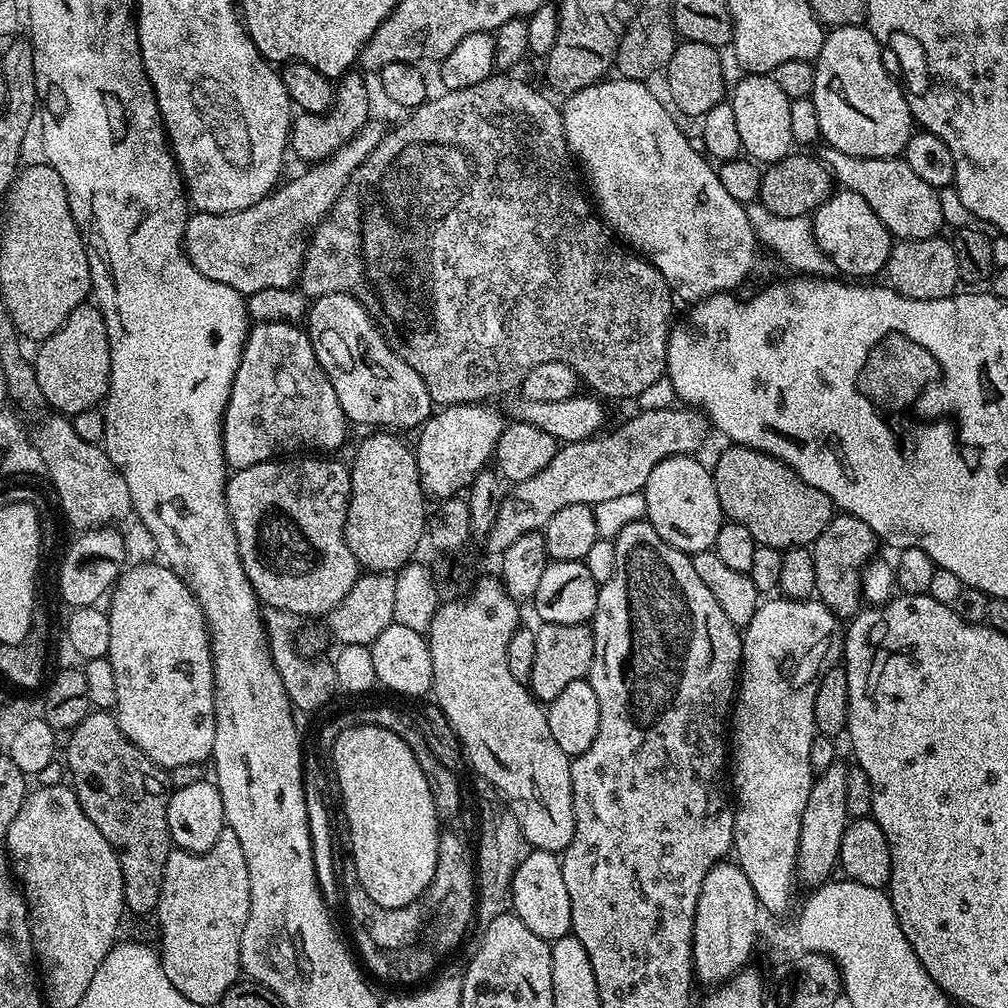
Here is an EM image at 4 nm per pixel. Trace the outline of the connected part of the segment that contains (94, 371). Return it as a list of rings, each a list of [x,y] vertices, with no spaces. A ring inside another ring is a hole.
[[[85,302],[77,306],[72,311],[70,318],[49,340],[43,341],[40,348],[34,355],[34,367],[38,386],[42,386],[45,405],[53,404],[57,413],[69,418],[77,416],[80,412],[85,412],[88,408],[96,408],[97,405],[108,395],[108,383],[110,382],[110,342],[108,341],[108,331],[104,321],[104,313],[100,311],[95,303]]]

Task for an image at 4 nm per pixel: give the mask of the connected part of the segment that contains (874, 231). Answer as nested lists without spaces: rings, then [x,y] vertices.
[[[847,190],[833,191],[827,202],[816,209],[811,222],[818,246],[822,246],[834,262],[837,273],[848,278],[872,278],[875,272],[885,271],[894,238],[886,226],[882,226],[878,214],[866,206],[866,198],[862,198],[862,194]]]

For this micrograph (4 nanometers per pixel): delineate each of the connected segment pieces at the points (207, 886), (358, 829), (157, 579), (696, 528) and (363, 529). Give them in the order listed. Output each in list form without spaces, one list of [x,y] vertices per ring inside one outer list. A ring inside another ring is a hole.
[[[225,830],[218,838],[218,842],[214,842],[214,846],[210,846],[210,850],[205,852],[169,851],[166,858],[166,866],[164,867],[164,877],[162,878],[160,901],[156,903],[154,916],[155,919],[160,919],[160,944],[158,943],[160,964],[166,970],[166,978],[170,978],[170,982],[174,986],[174,990],[178,990],[178,994],[186,994],[186,998],[190,998],[190,1002],[198,1002],[201,1006],[208,1006],[208,1004],[212,1004],[212,1006],[219,1005],[220,999],[232,989],[232,985],[237,983],[242,976],[240,947],[242,946],[242,930],[246,926],[246,918],[249,914],[250,870],[246,870],[246,854],[242,854],[242,846],[238,842],[238,834]]]
[[[360,725],[338,735],[333,742],[330,764],[335,769],[339,799],[340,796],[344,799],[342,816],[352,843],[352,861],[357,866],[362,890],[366,890],[366,894],[383,908],[401,908],[414,902],[427,889],[428,872],[432,872],[432,851],[438,851],[442,841],[442,824],[437,819],[432,797],[433,785],[422,772],[418,759],[410,746],[390,730],[376,725]]]
[[[156,562],[137,563],[132,567],[129,567],[116,581],[106,604],[110,622],[110,650],[106,659],[110,662],[110,666],[114,666],[114,682],[118,685],[118,698],[114,709],[116,721],[122,734],[126,734],[126,738],[130,738],[130,742],[134,742],[134,746],[138,746],[138,750],[142,750],[142,754],[146,754],[146,758],[153,760],[157,768],[171,770],[178,766],[203,765],[212,755],[216,726],[216,687],[212,669],[212,645],[208,634],[208,623],[204,620],[204,611],[200,601],[192,597],[190,589],[174,575],[171,568],[161,566]]]
[[[695,455],[671,456],[658,462],[658,466],[654,466],[643,490],[646,519],[658,530],[658,534],[662,534],[667,544],[689,554],[709,551],[715,545],[718,530],[726,522],[716,484],[712,480],[712,473],[707,467],[704,469],[696,459]]]
[[[376,430],[373,436],[368,436],[360,444],[356,457],[350,460],[352,473],[352,493],[348,499],[348,522],[346,539],[356,555],[359,567],[368,572],[387,572],[396,574],[413,559],[416,547],[426,536],[424,526],[424,503],[426,497],[420,481],[420,471],[416,461],[416,453],[411,443],[399,440],[392,430]]]

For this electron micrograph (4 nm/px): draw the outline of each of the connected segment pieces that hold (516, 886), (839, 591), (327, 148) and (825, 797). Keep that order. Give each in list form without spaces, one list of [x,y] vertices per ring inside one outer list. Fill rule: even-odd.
[[[529,851],[514,874],[512,912],[543,940],[551,942],[571,933],[570,894],[566,894],[566,878],[562,878],[562,860],[557,853]]]
[[[836,514],[826,526],[826,530],[822,530],[815,544],[811,545],[816,574],[815,595],[823,604],[827,604],[837,617],[851,618],[861,611],[863,572],[877,555],[876,544],[878,545],[878,537],[866,522],[862,522],[862,518]]]
[[[359,71],[345,72],[335,81],[334,99],[329,111],[323,114],[301,111],[293,119],[290,137],[291,155],[294,154],[298,159],[305,160],[305,165],[315,166],[334,155],[350,138],[354,138],[357,130],[368,123],[370,119],[368,111],[372,108],[372,100],[368,97],[368,88],[364,85],[363,78],[365,79]]]
[[[843,763],[831,764],[825,772],[819,773],[813,783],[812,793],[804,811],[800,845],[796,855],[796,870],[801,885],[819,886],[837,871],[840,862],[840,847],[842,834],[849,822],[848,806],[846,804],[846,780],[848,768]]]

